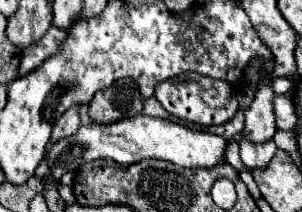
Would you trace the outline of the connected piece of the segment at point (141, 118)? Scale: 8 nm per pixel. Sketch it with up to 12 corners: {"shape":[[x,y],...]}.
{"shape":[[161,117],[79,127],[49,147],[59,181],[83,161],[213,167],[227,141]]}

